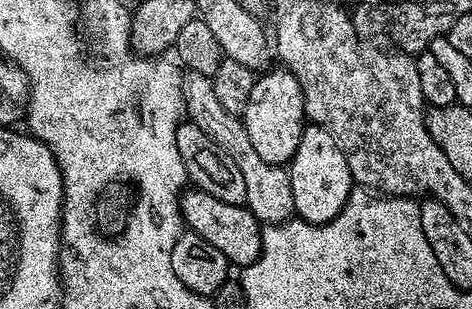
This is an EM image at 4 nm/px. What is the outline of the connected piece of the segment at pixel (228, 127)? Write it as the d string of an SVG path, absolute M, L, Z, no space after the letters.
M192 73L183 84L183 108L196 128L203 130L235 162L242 171L246 183L247 204L257 220L263 224L281 224L294 217L294 190L288 171L282 166L264 161L256 152L247 135L244 121L223 109L215 95L212 79L203 74Z

